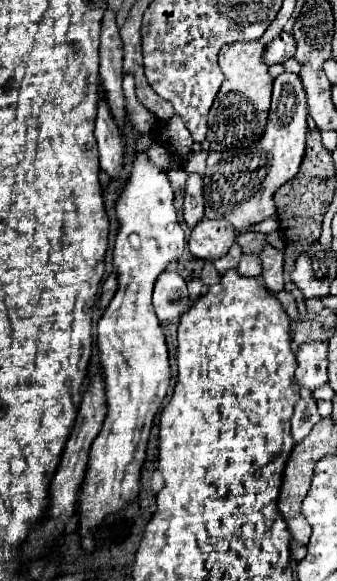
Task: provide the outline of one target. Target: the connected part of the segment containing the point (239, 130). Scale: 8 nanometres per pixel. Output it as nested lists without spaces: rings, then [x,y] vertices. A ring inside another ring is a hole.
[[[260,41],[230,43],[222,47],[218,61],[224,73],[224,83],[208,115],[206,139],[210,141],[210,151],[236,151],[252,147],[262,137],[268,119],[272,81],[274,81],[268,73],[268,65],[262,63],[262,53],[264,45]]]

